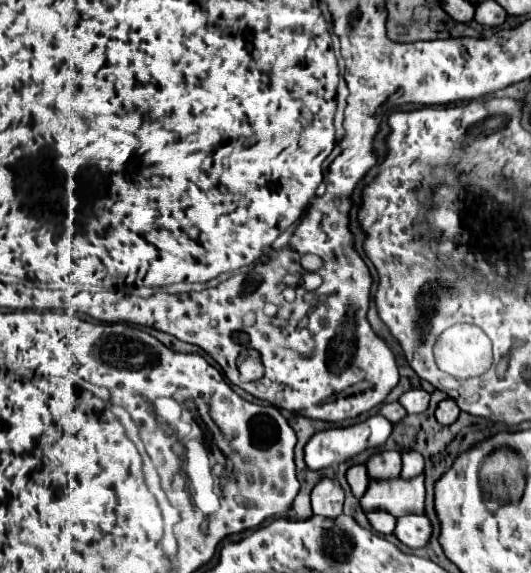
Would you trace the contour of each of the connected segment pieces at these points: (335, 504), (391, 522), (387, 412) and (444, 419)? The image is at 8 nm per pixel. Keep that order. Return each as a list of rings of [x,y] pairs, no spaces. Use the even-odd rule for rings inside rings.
[[[323,477],[311,491],[311,507],[315,515],[339,517],[343,513],[343,501],[345,493],[341,485],[329,477]]]
[[[381,509],[369,511],[369,513],[367,513],[367,519],[369,519],[369,523],[373,525],[375,531],[385,533],[385,535],[387,535],[387,533],[393,533],[395,523],[397,523],[397,519],[395,519],[391,513],[385,513],[385,511],[381,511]]]
[[[393,401],[393,403],[385,403],[381,407],[381,415],[385,415],[391,423],[397,423],[397,421],[401,421],[407,415],[407,411],[401,407],[399,401]]]
[[[451,397],[443,399],[443,401],[439,403],[437,411],[435,411],[435,417],[437,417],[437,421],[439,421],[441,425],[451,425],[451,423],[457,419],[457,415],[459,415],[457,403],[455,403]]]

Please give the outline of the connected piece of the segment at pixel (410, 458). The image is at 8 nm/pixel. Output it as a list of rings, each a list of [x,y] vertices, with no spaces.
[[[403,453],[403,471],[401,471],[401,477],[405,479],[411,479],[411,477],[417,477],[419,473],[423,473],[423,455],[421,453]]]

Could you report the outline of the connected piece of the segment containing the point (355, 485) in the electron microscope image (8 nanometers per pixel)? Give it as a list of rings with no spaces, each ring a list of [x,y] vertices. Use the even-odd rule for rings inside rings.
[[[353,465],[349,471],[347,471],[347,481],[351,485],[351,491],[355,497],[363,497],[367,485],[369,485],[369,475],[367,475],[367,469],[365,465]]]

